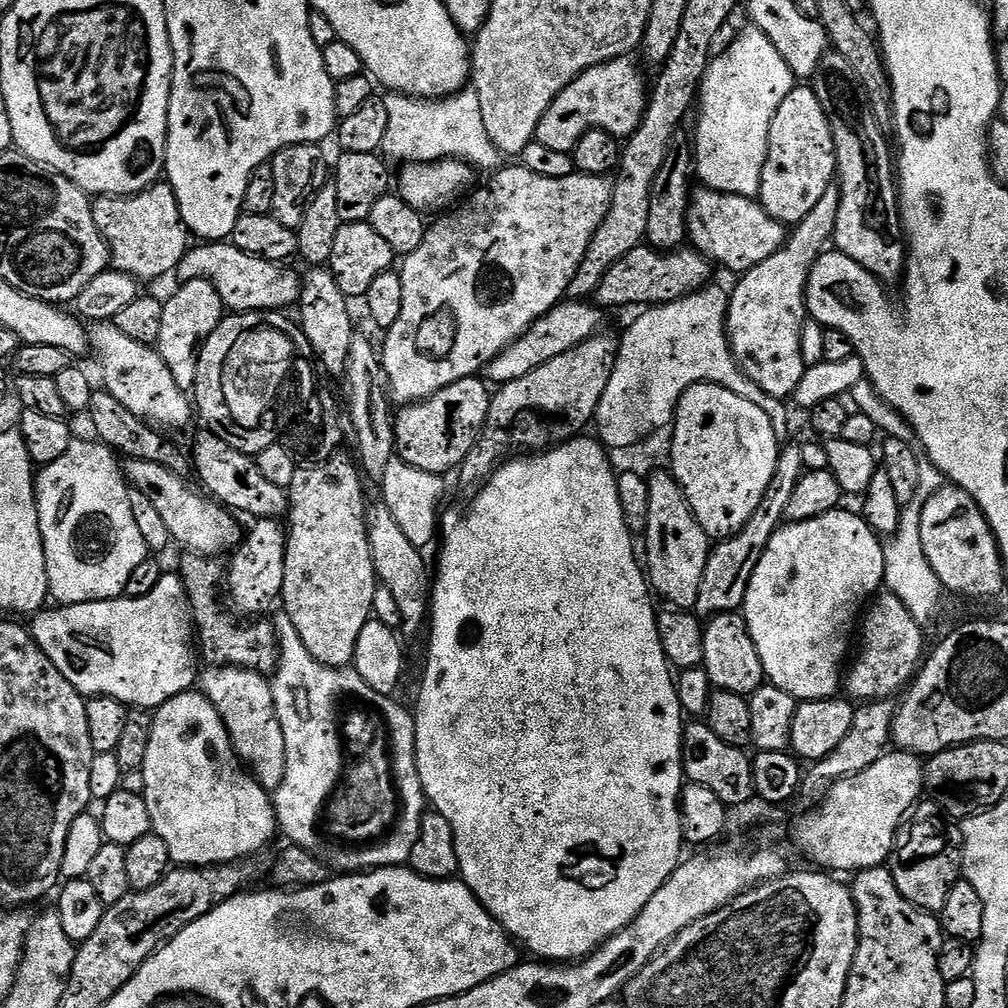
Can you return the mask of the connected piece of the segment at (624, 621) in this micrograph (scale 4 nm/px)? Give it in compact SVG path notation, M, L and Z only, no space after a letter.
M572 438L572 439L569 439L569 441L568 441L568 443L567 443L567 445L566 445L566 448L567 448L567 451L568 451L568 450L570 450L570 451L572 451L572 452L576 452L576 453L574 453L574 454L573 454L573 456L548 456L548 455L552 455L552 454L546 454L546 455L543 455L543 456L542 456L542 457L541 457L541 458L540 458L540 459L542 459L542 460L541 460L541 462L540 462L540 464L536 464L536 465L534 465L534 466L533 466L533 468L530 468L530 467L528 467L528 466L516 466L516 467L514 467L514 468L508 468L508 467L509 467L509 466L502 466L502 467L500 467L500 468L498 468L498 469L497 469L497 470L496 470L496 472L494 472L494 473L493 473L493 474L492 474L492 476L490 476L490 477L489 477L489 478L488 478L488 480L487 480L487 482L486 482L486 483L485 483L485 484L484 484L484 485L483 485L483 488L484 488L484 487L485 487L485 488L484 488L484 490L483 490L483 491L482 491L482 492L481 492L481 493L480 493L480 494L479 494L479 495L478 495L478 496L477 496L477 497L476 497L476 498L475 498L475 499L474 499L474 500L473 500L473 502L472 502L472 506L471 506L471 507L470 507L470 508L469 508L469 510L468 510L468 513L466 513L466 514L465 514L465 516L464 516L464 517L462 517L462 518L461 518L461 520L455 520L455 518L454 518L454 517L452 517L452 516L448 516L448 515L445 515L445 516L444 516L444 517L443 517L443 520L442 520L442 540L443 540L443 536L444 536L444 549L442 549L442 550L441 550L441 552L440 552L440 565L438 565L438 566L437 566L437 568L436 568L436 565L435 565L435 568L434 568L434 583L433 583L433 584L432 584L432 585L431 585L431 588L430 588L430 632L431 632L431 628L432 628L432 641L430 641L430 642L429 642L429 644L428 644L428 665L426 665L426 666L425 666L425 668L424 668L424 681L422 681L422 682L421 682L421 684L420 684L420 697L418 697L418 698L417 698L417 700L416 700L416 708L415 708L415 707L414 707L414 719L415 719L415 721L416 721L416 769L417 769L417 770L418 770L418 778L419 778L419 779L420 779L420 781L421 781L421 782L422 782L422 786L423 786L423 787L424 787L424 794L425 794L425 797L426 797L426 800L427 800L427 803L428 803L428 804L429 804L429 805L431 805L431 807L432 807L432 808L433 808L433 809L435 809L435 811L438 811L438 812L440 812L440 813L441 813L441 814L442 814L442 818L446 818L446 822L450 822L450 826L451 826L451 827L452 827L452 829L453 829L453 830L454 830L454 846L455 846L455 847L456 847L456 853L457 853L457 854L458 854L458 862L459 862L459 863L460 863L460 871L459 871L459 873L458 873L458 876L459 876L459 879L460 879L460 880L461 880L461 881L462 881L462 882L463 882L463 884L464 884L464 885L465 885L465 886L467 886L467 888L469 888L469 890L470 890L470 891L472 891L472 892L473 892L473 893L474 893L474 895L475 895L475 896L476 896L476 898L477 898L477 900L479 900L479 902L480 902L480 904L481 904L481 906L483 906L483 907L484 907L484 909L485 909L485 910L486 910L486 911L488 911L488 912L489 912L489 914L490 914L490 915L492 915L492 916L493 916L493 918L495 918L495 920L497 920L497 922L499 922L499 924L500 924L500 926L501 926L501 928L503 928L503 929L504 929L504 931L505 931L505 932L507 932L507 933L508 933L508 935L509 935L509 936L511 936L511 937L512 937L512 939L513 939L513 941L516 941L516 942L519 942L519 943L520 943L520 944L521 944L521 945L523 945L523 944L522 944L522 943L524 943L524 944L525 944L525 946L526 946L526 947L528 947L528 948L529 948L529 950L530 950L530 951L532 951L532 952L536 952L536 951L538 951L538 950L539 950L539 948L549 948L549 950L550 950L550 951L552 951L552 952L561 952L561 954L562 954L562 955L564 955L564 956L576 956L576 957L572 957L572 958L583 958L583 957L585 957L585 956L587 956L587 955L589 955L589 954L591 954L591 953L593 953L593 952L595 952L595 951L596 951L596 949L597 949L597 948L599 948L599 947L600 947L600 945L602 945L602 944L604 944L604 943L605 943L605 942L607 942L607 941L608 941L608 939L610 939L610 938L611 938L611 937L612 937L612 935L613 935L613 934L615 934L615 932L621 932L621 930L622 930L622 929L623 929L623 928L625 928L625 927L626 927L626 926L627 926L627 925L628 925L628 924L629 924L629 923L630 923L630 922L634 922L634 918L635 918L635 917L636 917L636 916L637 916L637 914L639 914L639 913L640 913L640 912L641 912L641 910L642 910L642 909L644 909L644 907L645 907L645 906L646 906L646 902L650 902L650 898L654 898L654 894L655 894L655 893L656 893L656 892L657 892L657 890L659 890L659 888L661 888L661 887L662 887L662 886L663 886L663 884L664 884L664 883L665 883L665 882L666 882L666 881L667 881L667 880L669 880L669 878L670 878L670 877L671 877L671 876L672 876L672 873L673 873L673 872L675 872L675 871L676 871L676 869L677 869L677 868L679 868L679 867L680 867L680 865L681 865L681 863L682 863L682 855L681 855L681 856L680 856L680 851L682 851L682 850L683 850L683 848L686 848L686 841L685 841L685 839L684 839L684 825L683 825L683 823L682 823L682 821L681 821L681 819L680 819L680 798L681 798L681 795L682 795L682 789L683 789L683 788L684 788L684 787L685 787L685 784L686 784L686 777L685 777L685 775L684 775L684 730L685 730L685 727L686 727L686 713L685 713L685 711L684 711L684 709L682 709L682 708L681 708L681 706L680 706L680 702L679 702L679 694L678 694L678 692L677 692L677 681L676 681L676 680L675 680L675 679L674 679L674 672L673 672L673 669L672 669L672 668L671 668L671 667L670 667L670 665L669 665L669 662L668 662L668 659L667 659L667 658L666 658L666 654L665 654L665 653L664 653L664 651L663 651L663 650L662 650L662 642L661 642L661 641L660 641L660 626L659 626L659 623L658 623L658 608L655 608L655 606L654 606L654 605L652 605L652 600L653 600L653 601L654 601L654 596L653 596L653 593L652 593L652 592L651 592L651 591L650 591L650 581L649 581L649 579L648 579L648 577L647 577L647 575L646 575L646 572L645 572L645 569L644 569L644 568L643 568L643 567L642 567L642 564L641 564L641 561L640 561L640 564L639 564L639 562L638 562L638 561L636 561L636 552L635 552L635 550L634 550L634 549L632 549L632 540L634 540L634 534L633 534L633 533L632 533L632 531L631 531L631 530L629 530L629 529L628 529L628 527L627 527L627 526L626 526L626 518L625 518L625 517L624 517L624 515L623 515L623 514L622 514L622 502L621 502L621 501L620 501L620 499L619 499L619 498L618 498L618 486L617 486L617 485L616 485L616 481L617 481L617 479L618 479L618 476L617 476L617 473L616 473L616 472L615 472L615 471L614 471L614 472L613 472L613 473L612 473L612 464L611 464L611 462L610 462L610 461L608 461L608 460L607 460L607 458L606 458L606 457L604 457L604 456L603 456L603 454L604 454L604 455L605 455L605 453L604 453L604 452L603 452L603 451L600 451L600 452L601 452L601 453L600 453L600 452L592 452L592 451L594 451L594 450L595 450L595 448L598 448L598 444L597 444L597 441L596 441L596 440L595 440L595 439L592 439L592 438L591 438L591 440L580 440L580 439L584 439L584 438Z

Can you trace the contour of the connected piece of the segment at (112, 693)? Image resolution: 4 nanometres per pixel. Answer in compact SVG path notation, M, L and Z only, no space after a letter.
M165 571L158 586L145 596L65 604L53 609L53 612L41 610L35 613L30 620L30 631L46 658L58 666L70 686L77 688L81 696L109 696L136 710L155 710L170 698L189 691L195 680L197 683L198 672L196 676L196 668L192 665L194 613L188 602L188 590L175 571Z

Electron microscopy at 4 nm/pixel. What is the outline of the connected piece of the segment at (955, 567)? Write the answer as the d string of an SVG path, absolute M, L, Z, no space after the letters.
M945 486L937 490L922 506L922 550L930 570L938 576L938 582L945 593L965 596L968 600L988 600L1004 588L1006 566L1000 561L1000 547L996 544L996 535L986 522L982 510L970 498L970 494L955 486Z

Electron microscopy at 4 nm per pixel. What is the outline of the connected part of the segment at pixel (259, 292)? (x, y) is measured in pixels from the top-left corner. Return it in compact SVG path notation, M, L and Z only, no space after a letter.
M204 242L199 245L201 248L196 248L196 246L189 247L188 253L184 255L182 258L182 262L180 263L178 269L178 276L181 281L185 280L199 280L205 274L212 274L208 272L228 272L228 292L226 288L226 308L229 313L235 314L237 312L275 312L277 310L288 310L288 307L295 305L300 298L300 285L302 283L301 277L299 275L295 276L294 273L291 272L291 267L281 266L279 264L273 264L270 260L263 260L262 258L258 258L257 256L251 256L250 254L246 254L242 250L238 250L231 242Z

